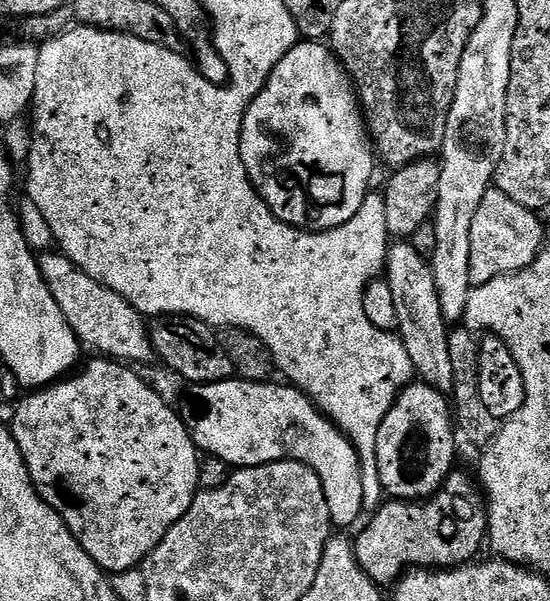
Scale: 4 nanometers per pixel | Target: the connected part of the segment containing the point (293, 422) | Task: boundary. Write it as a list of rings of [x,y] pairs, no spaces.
[[[233,378],[213,384],[193,384],[187,389],[189,392],[184,396],[184,405],[179,405],[178,411],[197,449],[209,457],[221,459],[233,469],[253,468],[273,464],[279,460],[297,460],[310,466],[310,470],[314,470],[314,474],[318,474],[322,482],[322,490],[326,494],[326,506],[330,506],[333,525],[337,529],[348,530],[344,528],[350,527],[364,508],[364,488],[366,488],[355,446],[299,388],[284,382],[264,384],[268,382],[261,382],[256,378],[240,379]]]

